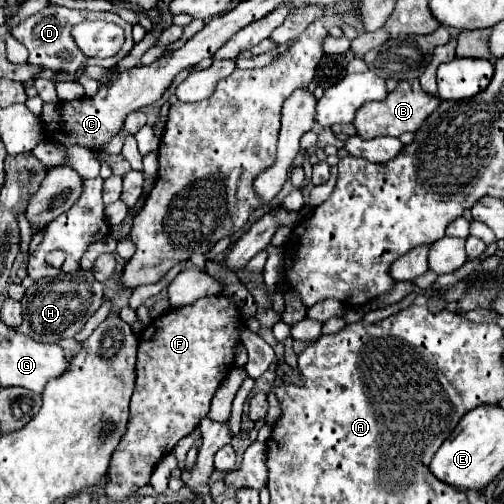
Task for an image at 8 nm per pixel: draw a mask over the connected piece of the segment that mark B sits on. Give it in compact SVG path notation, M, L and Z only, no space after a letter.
M419 80L413 82L399 82L393 92L381 102L367 102L363 108L357 110L355 128L361 138L377 138L377 136L401 136L405 132L415 132L425 118L439 106L439 98L423 92Z

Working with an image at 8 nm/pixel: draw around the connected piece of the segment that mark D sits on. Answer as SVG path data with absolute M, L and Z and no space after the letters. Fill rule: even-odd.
M47 6L45 10L41 10L39 14L33 14L29 18L25 18L23 22L19 22L13 30L11 30L11 36L17 38L27 50L29 50L29 64L37 64L37 66L43 66L43 68L51 68L51 70L59 70L59 68L65 68L69 74L75 74L77 68L81 64L89 66L89 64L97 64L97 66L105 66L105 68L113 68L117 66L117 62L121 58L125 58L129 54L129 50L133 48L133 38L131 38L131 24L127 24L125 20L121 20L117 14L113 12L89 12L89 10L69 10L65 6ZM83 20L109 20L109 22L115 22L119 24L123 30L125 30L125 44L123 48L119 50L119 54L111 56L111 58L105 58L105 60L99 60L99 58L87 58L77 46L75 42L71 42L71 26L75 26L75 22L83 22ZM61 52L69 52L69 60L61 58Z

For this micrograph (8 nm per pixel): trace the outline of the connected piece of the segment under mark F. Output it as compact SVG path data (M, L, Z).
M205 296L193 304L171 308L169 312L155 318L149 326L145 326L139 334L139 354L137 354L137 384L131 398L131 416L127 424L127 432L123 434L119 446L113 452L109 464L109 480L105 484L105 496L115 502L123 502L131 498L137 488L149 484L151 472L161 460L161 456L169 454L175 444L191 434L199 422L207 416L211 398L217 392L219 384L225 380L229 370L235 366L235 348L239 346L239 326L243 324L239 302L227 296Z

